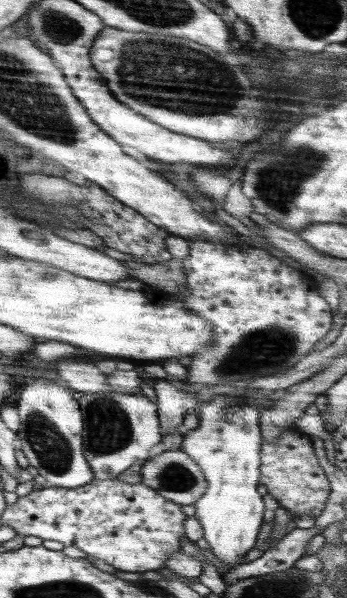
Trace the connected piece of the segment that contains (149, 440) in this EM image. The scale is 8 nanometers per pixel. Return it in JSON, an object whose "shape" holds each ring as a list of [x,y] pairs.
{"shape":[[[110,386],[93,394],[83,394],[80,400],[83,414],[83,455],[93,469],[97,480],[115,479],[136,462],[145,462],[151,456],[151,448],[163,441],[159,429],[156,404],[145,394],[119,394]]]}

